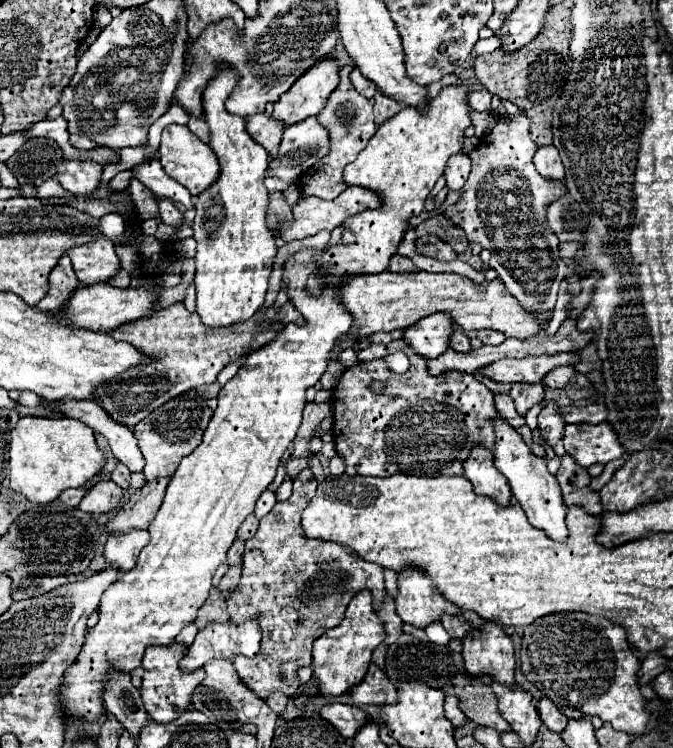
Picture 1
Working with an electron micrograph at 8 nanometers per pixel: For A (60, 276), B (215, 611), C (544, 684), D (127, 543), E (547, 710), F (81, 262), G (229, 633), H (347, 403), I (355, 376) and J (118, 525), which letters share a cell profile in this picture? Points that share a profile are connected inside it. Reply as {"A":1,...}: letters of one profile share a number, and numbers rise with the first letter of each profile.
{"A":1,"B":2,"C":3,"D":4,"E":5,"F":6,"G":7,"H":8,"I":8,"J":9}

